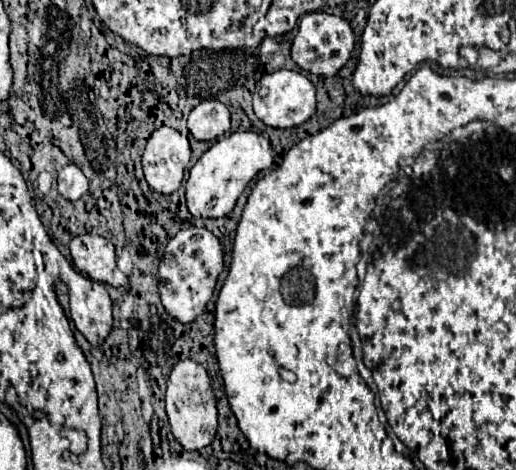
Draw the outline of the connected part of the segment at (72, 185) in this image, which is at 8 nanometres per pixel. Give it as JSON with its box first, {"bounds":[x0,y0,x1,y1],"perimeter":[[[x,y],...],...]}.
{"bounds":[59,164,87,200],"perimeter":[[[67,164],[59,170],[59,192],[67,200],[77,200],[87,192],[87,178],[79,166]]]}

